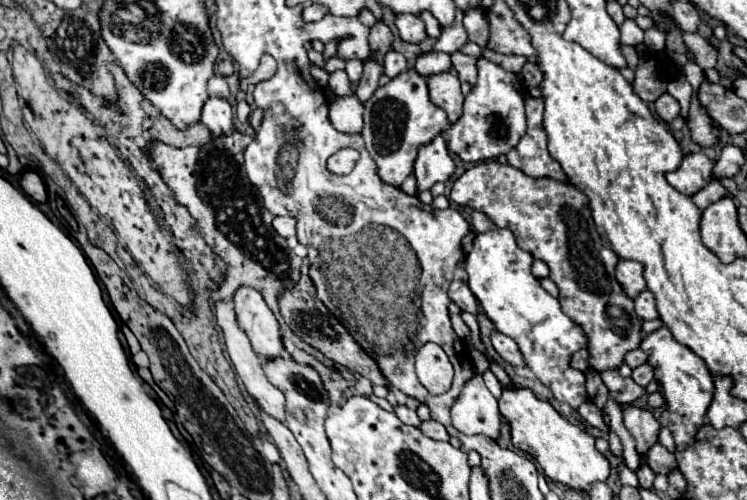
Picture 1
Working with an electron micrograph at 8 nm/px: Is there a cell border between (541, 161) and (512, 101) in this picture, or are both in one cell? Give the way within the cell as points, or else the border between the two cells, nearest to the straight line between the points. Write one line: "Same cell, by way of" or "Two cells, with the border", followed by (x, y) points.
Two cells, with the border (506, 155), (510, 149), (518, 145), (520, 139), (526, 134), (527, 117), (523, 98), (524, 91)

